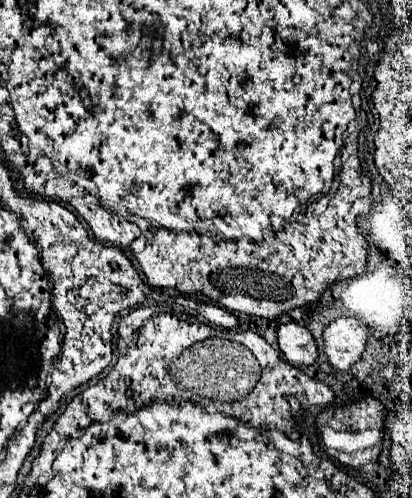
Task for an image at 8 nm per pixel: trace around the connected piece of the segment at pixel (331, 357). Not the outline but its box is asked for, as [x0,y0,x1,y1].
[322,318,368,370]

